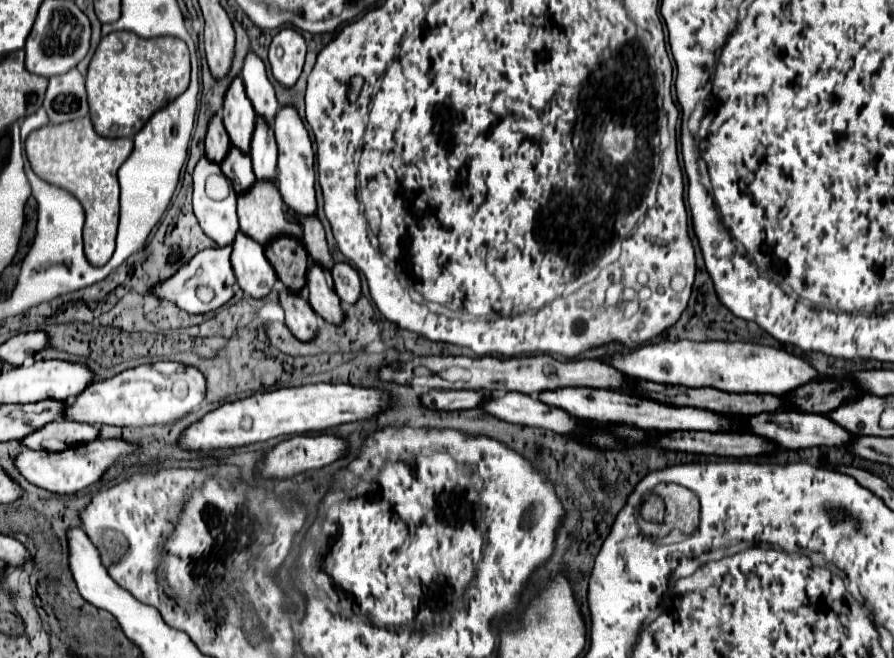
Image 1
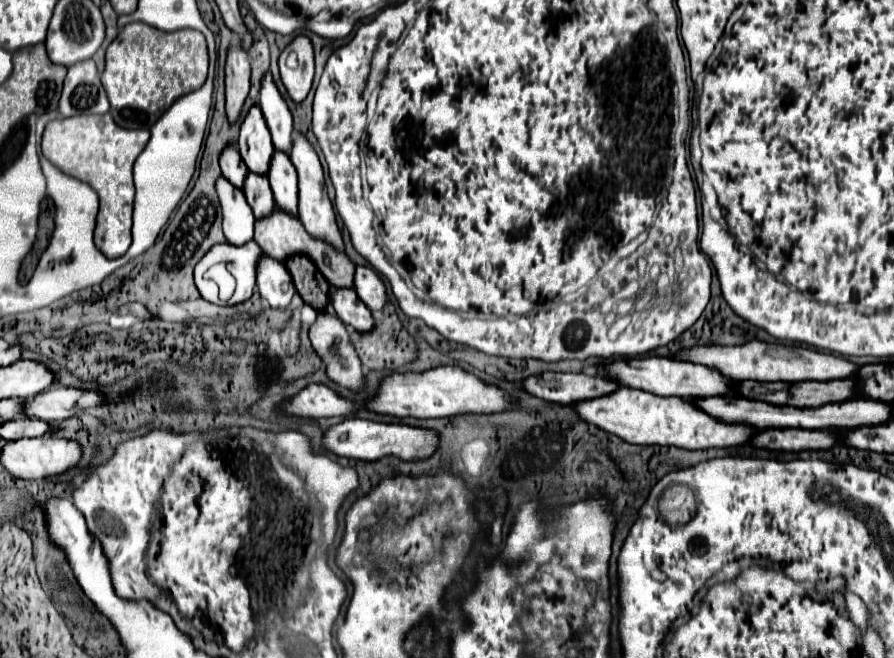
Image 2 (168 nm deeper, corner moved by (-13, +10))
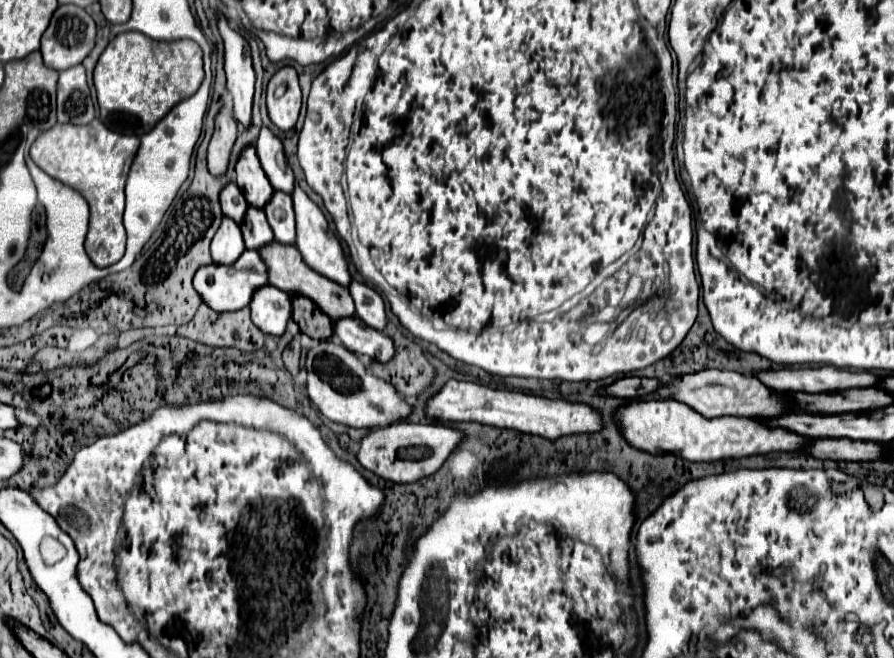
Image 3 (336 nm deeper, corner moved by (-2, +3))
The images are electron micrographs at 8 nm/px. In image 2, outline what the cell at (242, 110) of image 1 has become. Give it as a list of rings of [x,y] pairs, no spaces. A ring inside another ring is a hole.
[[[252,106],[240,124],[238,148],[248,170],[256,174],[268,172],[270,158],[274,154],[274,144],[268,136],[268,126],[264,124],[264,116],[258,106]]]

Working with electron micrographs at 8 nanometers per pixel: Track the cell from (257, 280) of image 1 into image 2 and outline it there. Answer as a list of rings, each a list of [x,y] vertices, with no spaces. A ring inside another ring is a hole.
[[[268,254],[260,258],[256,268],[256,284],[262,298],[268,300],[272,308],[286,308],[296,292],[292,276],[280,260],[272,260]]]

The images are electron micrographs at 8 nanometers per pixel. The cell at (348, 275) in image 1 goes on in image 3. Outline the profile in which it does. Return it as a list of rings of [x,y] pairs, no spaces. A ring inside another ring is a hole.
[[[357,281],[351,283],[351,295],[357,307],[357,317],[365,321],[369,327],[383,331],[387,325],[387,313],[381,295],[375,293],[369,285]]]

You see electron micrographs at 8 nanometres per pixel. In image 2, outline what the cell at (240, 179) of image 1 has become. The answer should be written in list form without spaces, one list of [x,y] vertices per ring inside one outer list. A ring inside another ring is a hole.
[[[248,172],[248,180],[244,180],[244,194],[256,218],[264,218],[274,210],[276,202],[266,176],[252,176],[252,172]]]

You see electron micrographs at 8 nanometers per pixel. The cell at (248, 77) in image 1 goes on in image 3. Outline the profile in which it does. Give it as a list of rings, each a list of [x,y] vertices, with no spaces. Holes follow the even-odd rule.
[[[267,127],[261,129],[259,141],[257,141],[257,157],[261,161],[265,175],[269,177],[271,187],[275,191],[291,195],[295,187],[295,175],[287,165],[287,157],[283,153],[281,141]]]

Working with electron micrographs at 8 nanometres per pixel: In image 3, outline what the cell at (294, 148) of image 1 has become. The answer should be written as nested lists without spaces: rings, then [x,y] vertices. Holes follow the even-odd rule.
[[[295,185],[295,191],[293,191],[293,205],[295,205],[295,215],[297,215],[297,243],[295,243],[295,247],[301,251],[303,261],[319,275],[323,275],[339,285],[349,287],[349,283],[353,279],[349,273],[349,263],[345,259],[343,247],[341,247],[339,239],[335,237],[335,233],[329,229],[329,223],[327,223],[325,215],[321,213],[321,209],[301,191],[299,185]]]

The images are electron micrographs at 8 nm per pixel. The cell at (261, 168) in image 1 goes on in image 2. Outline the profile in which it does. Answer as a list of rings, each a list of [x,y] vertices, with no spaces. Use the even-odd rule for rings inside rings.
[[[274,152],[272,168],[268,170],[270,186],[274,192],[276,204],[288,212],[298,214],[298,188],[296,188],[296,168],[284,152]]]

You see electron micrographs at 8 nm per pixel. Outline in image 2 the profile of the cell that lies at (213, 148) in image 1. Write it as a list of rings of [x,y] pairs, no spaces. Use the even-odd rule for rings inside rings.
[[[228,144],[224,152],[220,154],[220,168],[224,176],[238,188],[242,188],[244,178],[248,174],[248,168],[244,168],[244,160],[240,160],[240,152],[236,152],[234,144]]]

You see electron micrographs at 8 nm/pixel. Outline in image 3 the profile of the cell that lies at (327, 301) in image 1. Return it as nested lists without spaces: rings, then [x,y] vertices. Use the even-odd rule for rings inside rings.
[[[359,317],[335,321],[335,335],[349,351],[357,355],[369,355],[379,363],[387,363],[387,359],[393,359],[395,355],[393,339],[381,331],[367,327]]]

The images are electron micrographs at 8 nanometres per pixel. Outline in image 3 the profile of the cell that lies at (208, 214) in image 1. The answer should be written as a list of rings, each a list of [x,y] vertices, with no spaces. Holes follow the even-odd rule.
[[[223,217],[219,231],[215,233],[211,241],[213,263],[215,265],[233,265],[237,257],[241,257],[243,251],[245,251],[245,245],[241,239],[241,229],[237,227],[237,223]]]

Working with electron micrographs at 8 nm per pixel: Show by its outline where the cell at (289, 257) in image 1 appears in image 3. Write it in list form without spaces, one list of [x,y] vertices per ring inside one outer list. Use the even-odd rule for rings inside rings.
[[[293,297],[293,321],[311,339],[323,341],[333,335],[333,321],[305,297]]]

